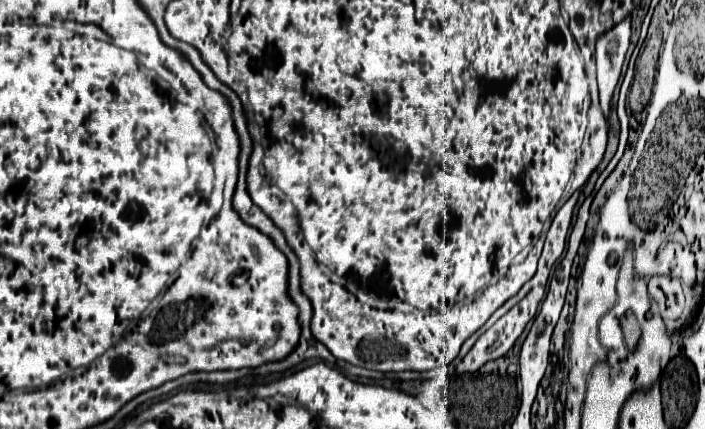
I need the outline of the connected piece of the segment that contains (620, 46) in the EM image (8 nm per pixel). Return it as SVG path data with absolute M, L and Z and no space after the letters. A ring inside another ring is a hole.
M626 16L624 22L616 24L616 28L601 35L595 48L596 66L598 66L598 90L600 90L600 106L604 112L604 118L608 122L610 114L610 102L614 88L620 80L622 64L630 46L630 34L632 34L632 16Z

